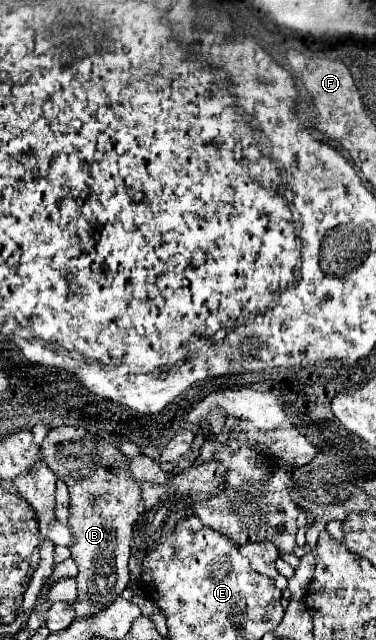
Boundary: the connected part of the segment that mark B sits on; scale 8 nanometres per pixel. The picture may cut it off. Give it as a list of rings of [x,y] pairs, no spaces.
[[[58,427],[46,435],[40,447],[46,465],[68,485],[70,491],[68,523],[74,537],[70,551],[78,565],[78,601],[70,605],[74,605],[78,617],[98,613],[106,609],[106,605],[112,605],[130,581],[128,559],[132,531],[144,511],[144,499],[140,483],[130,475],[126,455],[116,443],[118,441],[102,439],[86,429]]]

